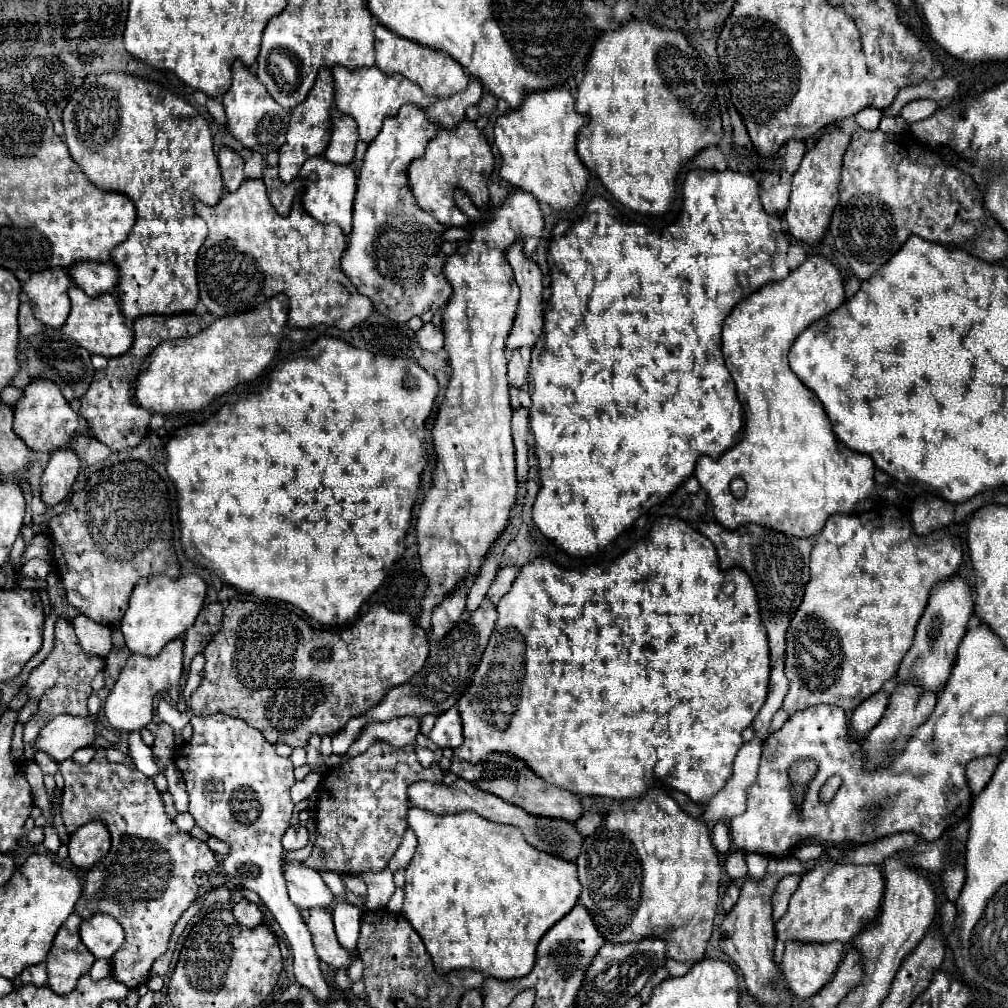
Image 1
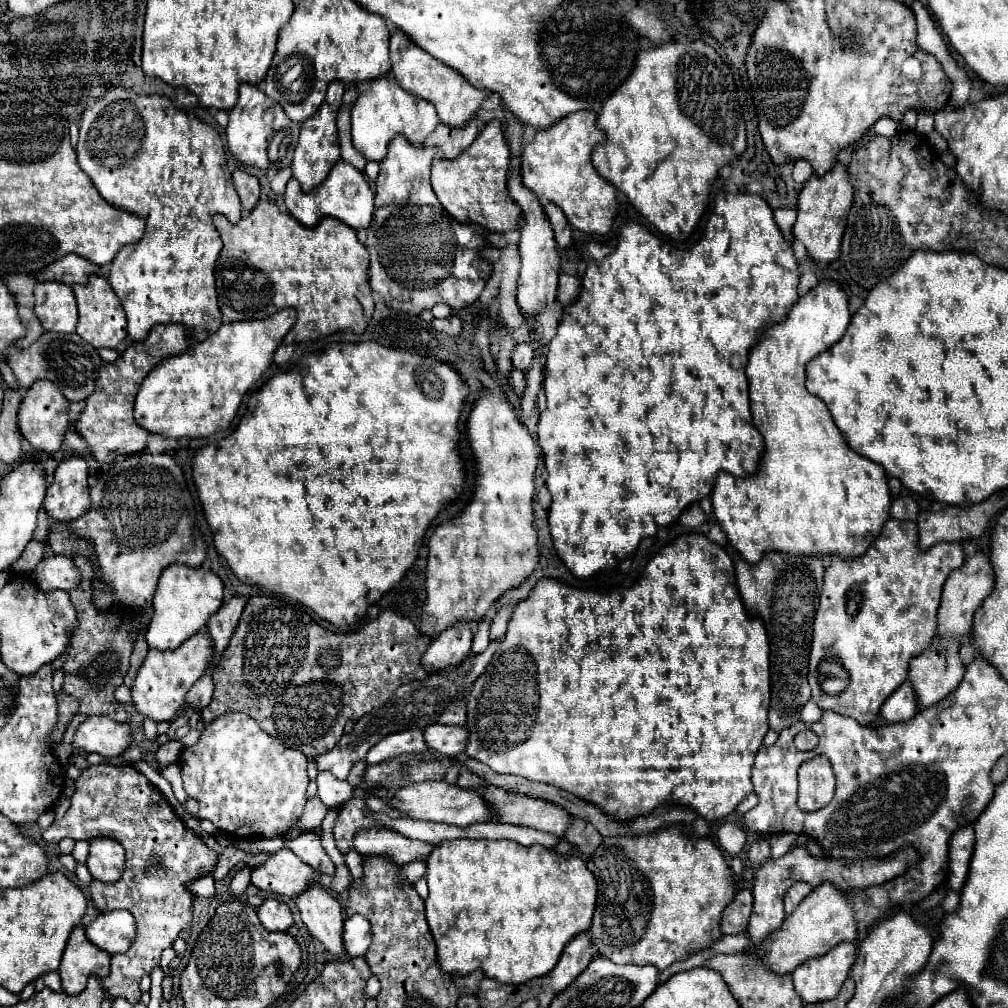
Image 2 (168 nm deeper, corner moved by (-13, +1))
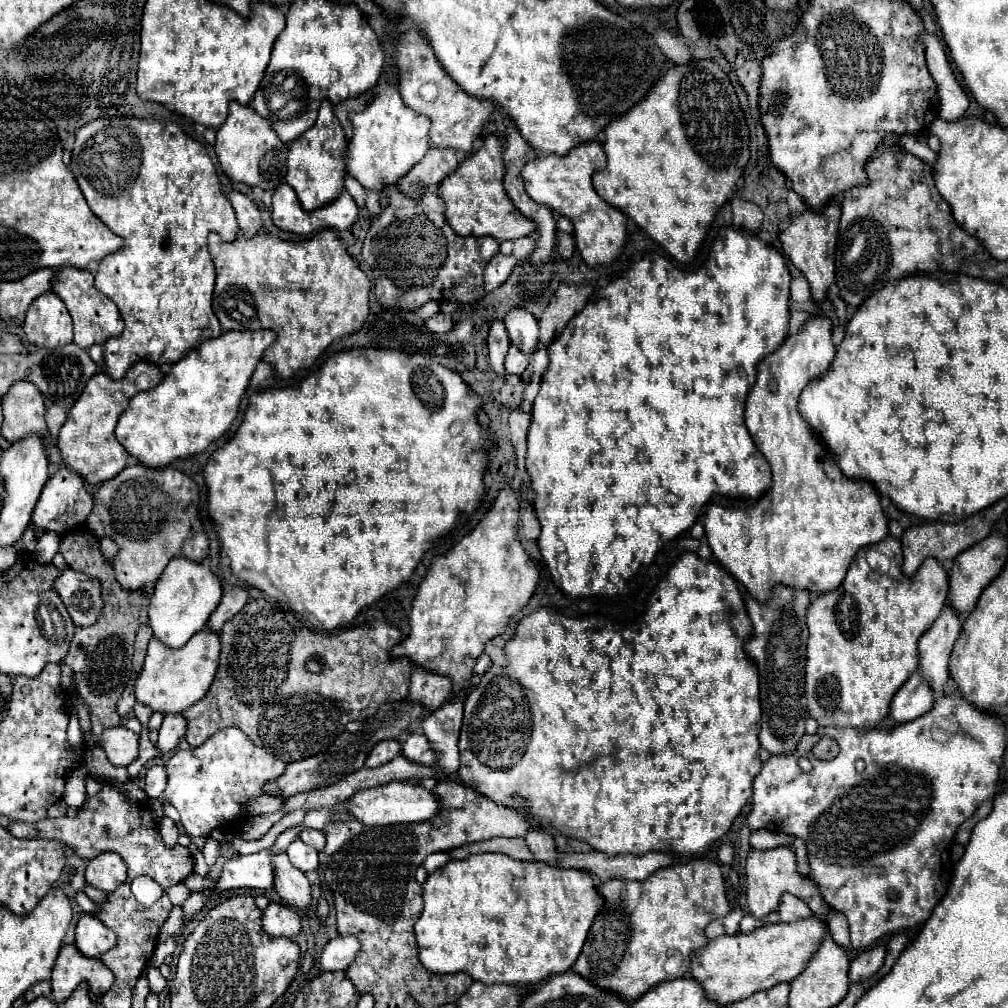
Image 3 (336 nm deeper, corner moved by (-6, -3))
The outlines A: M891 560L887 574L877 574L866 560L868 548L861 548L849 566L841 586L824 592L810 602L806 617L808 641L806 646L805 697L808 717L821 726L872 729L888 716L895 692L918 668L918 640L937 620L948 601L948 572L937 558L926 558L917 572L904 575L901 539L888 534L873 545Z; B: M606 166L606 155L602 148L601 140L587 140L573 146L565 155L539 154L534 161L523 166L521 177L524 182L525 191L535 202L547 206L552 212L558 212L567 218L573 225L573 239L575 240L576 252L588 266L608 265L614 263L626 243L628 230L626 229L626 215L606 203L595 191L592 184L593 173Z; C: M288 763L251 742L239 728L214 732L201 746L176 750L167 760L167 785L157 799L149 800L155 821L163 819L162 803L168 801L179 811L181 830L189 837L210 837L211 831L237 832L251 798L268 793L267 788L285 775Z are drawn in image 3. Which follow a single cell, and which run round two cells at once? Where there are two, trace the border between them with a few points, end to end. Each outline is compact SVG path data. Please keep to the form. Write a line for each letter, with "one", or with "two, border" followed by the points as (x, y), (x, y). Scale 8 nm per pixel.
A: one
B: one
C: one

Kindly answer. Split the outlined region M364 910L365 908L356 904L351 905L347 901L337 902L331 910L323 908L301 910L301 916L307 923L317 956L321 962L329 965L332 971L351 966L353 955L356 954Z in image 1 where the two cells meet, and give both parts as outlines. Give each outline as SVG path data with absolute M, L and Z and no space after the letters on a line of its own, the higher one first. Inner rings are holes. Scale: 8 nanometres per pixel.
M347 901L337 902L331 909L337 940L352 955L356 954L364 910L365 908L351 905Z
M304 909L301 916L311 933L315 952L321 962L330 966L332 971L347 969L351 966L353 955L343 948L337 940L332 912L329 909Z

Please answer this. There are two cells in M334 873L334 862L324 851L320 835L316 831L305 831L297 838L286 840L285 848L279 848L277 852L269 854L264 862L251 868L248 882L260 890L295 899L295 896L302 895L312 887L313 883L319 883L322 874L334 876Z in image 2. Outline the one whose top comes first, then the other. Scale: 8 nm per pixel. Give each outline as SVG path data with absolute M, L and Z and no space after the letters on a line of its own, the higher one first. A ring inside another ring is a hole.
M305 831L297 838L286 840L285 849L291 850L302 862L316 870L316 873L334 876L334 862L324 851L320 835L316 831Z
M279 848L277 852L269 854L264 862L251 868L248 882L260 890L295 899L313 883L319 883L320 876L291 850Z

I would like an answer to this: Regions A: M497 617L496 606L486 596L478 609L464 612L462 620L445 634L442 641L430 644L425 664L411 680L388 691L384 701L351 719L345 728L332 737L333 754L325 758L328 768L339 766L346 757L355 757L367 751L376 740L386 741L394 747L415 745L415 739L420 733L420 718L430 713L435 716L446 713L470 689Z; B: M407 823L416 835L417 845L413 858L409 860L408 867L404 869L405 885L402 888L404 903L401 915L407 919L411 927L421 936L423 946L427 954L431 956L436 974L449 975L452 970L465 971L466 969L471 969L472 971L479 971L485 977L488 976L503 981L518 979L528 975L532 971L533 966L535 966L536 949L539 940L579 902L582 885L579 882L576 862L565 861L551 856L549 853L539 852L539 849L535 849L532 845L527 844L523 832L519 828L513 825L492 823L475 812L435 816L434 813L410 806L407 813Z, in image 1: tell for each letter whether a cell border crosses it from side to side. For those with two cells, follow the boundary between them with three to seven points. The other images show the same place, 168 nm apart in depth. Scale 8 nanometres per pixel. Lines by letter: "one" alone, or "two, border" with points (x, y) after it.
A: two, border (419, 718), (405, 715), (388, 720), (373, 720), (362, 728), (343, 754), (333, 754)
B: one

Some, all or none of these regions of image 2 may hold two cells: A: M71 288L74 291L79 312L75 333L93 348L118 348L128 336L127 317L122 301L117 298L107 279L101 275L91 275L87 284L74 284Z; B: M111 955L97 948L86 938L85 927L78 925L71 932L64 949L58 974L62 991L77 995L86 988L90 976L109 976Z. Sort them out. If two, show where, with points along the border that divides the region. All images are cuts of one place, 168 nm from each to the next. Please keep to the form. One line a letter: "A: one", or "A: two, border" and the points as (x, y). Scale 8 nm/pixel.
A: one
B: one

